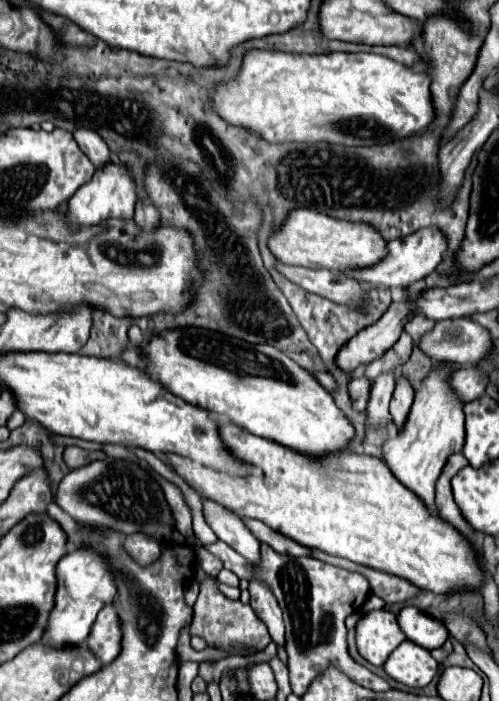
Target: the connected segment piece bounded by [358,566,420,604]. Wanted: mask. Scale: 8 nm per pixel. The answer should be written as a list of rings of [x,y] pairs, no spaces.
[[[360,566],[358,572],[370,580],[372,594],[382,598],[386,604],[404,604],[404,602],[420,596],[420,588],[406,582],[404,578],[384,574],[384,572],[378,572],[372,568],[364,568],[364,566]]]

